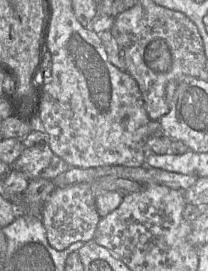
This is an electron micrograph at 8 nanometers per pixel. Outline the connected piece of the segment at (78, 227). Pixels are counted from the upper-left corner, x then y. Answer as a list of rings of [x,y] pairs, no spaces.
[[[90,183],[56,188],[41,209],[41,219],[48,242],[56,250],[64,250],[74,242],[93,239],[100,218],[95,205],[95,193]]]

